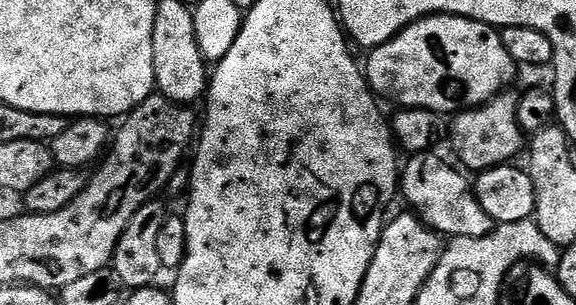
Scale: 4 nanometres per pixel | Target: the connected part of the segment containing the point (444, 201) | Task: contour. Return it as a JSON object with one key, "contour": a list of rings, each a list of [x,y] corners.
{"contour":[[[434,152],[413,153],[400,172],[400,192],[427,225],[434,231],[453,238],[486,237],[497,227],[495,221],[480,206],[473,187],[457,167],[452,168]]]}

